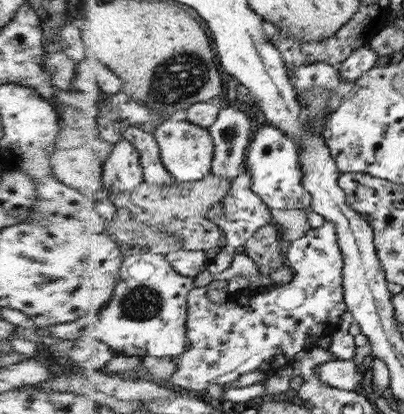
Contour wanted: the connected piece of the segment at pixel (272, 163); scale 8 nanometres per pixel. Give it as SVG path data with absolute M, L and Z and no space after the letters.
M268 123L258 129L250 145L246 170L252 174L254 191L273 209L311 208L313 193L305 186L302 152L297 141L290 139L282 129Z

